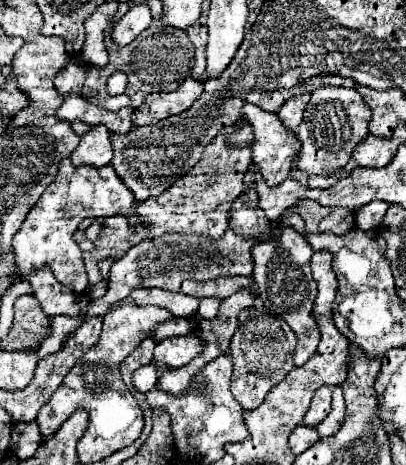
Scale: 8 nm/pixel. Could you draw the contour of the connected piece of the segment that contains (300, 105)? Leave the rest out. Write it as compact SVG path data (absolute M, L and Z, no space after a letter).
M300 94L300 96L288 98L288 100L282 104L282 108L278 110L278 116L280 116L280 120L284 122L286 128L296 130L296 128L300 126L300 122L302 122L302 112L304 112L308 100L310 100L310 94Z

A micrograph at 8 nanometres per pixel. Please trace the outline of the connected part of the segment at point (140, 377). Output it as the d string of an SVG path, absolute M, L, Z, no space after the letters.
M148 364L148 366L142 366L134 372L132 376L132 384L138 392L148 392L154 388L156 384L156 378L158 378L158 372L156 372L156 366L154 364Z

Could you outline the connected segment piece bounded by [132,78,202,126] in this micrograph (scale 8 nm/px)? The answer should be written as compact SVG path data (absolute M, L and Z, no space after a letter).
M186 78L178 90L150 94L140 108L134 110L132 122L134 126L148 126L160 122L168 116L180 114L192 106L192 102L202 94L202 82L194 78Z

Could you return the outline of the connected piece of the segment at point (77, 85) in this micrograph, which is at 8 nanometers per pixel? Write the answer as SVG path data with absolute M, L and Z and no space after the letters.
M68 60L68 66L64 66L64 70L60 70L60 74L56 74L54 86L60 94L80 94L80 88L84 86L84 66L78 64L76 60Z

